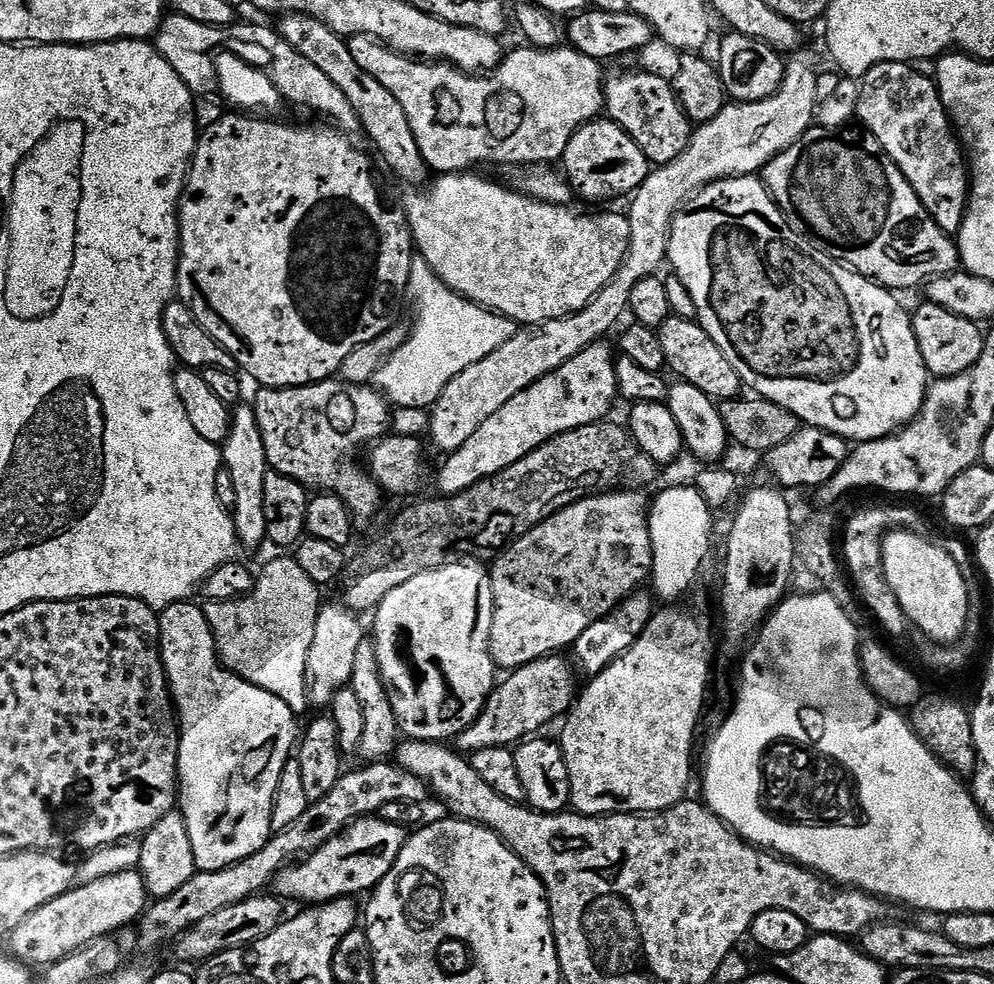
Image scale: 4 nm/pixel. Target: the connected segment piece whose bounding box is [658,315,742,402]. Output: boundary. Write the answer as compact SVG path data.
M671 315L658 331L662 350L666 353L666 365L680 375L677 377L683 383L698 386L698 390L702 390L717 402L735 400L741 395L740 375L736 373L734 366L730 366L726 354L722 354L722 350L718 350L718 346L696 320Z

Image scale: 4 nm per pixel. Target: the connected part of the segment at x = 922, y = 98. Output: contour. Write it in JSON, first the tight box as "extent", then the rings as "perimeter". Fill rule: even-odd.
{"extent":[856,62,970,234],"perimeter":[[[890,62],[876,64],[863,76],[859,85],[856,120],[878,138],[941,230],[949,234],[959,233],[964,214],[968,211],[970,168],[935,80],[922,78],[911,63]]]}

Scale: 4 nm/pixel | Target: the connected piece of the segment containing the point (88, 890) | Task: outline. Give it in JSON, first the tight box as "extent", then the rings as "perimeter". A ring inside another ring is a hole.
{"extent":[10,870,150,966],"perimeter":[[[136,870],[77,883],[58,898],[46,902],[46,906],[34,910],[34,914],[26,917],[10,933],[11,955],[29,966],[56,964],[87,944],[111,937],[116,934],[112,932],[127,924],[135,925],[143,917],[149,904],[150,897],[144,878]]]}

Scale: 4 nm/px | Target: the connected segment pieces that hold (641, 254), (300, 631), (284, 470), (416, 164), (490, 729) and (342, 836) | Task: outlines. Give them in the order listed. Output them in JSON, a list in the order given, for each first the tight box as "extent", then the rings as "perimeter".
[{"extent":[430,55,819,454],"perimeter":[[[793,55],[785,63],[783,84],[774,95],[749,104],[725,103],[718,118],[710,118],[710,122],[699,125],[693,131],[686,150],[682,150],[674,162],[666,162],[649,171],[642,186],[632,193],[632,205],[626,209],[630,222],[630,246],[624,265],[581,312],[554,318],[545,324],[521,327],[506,346],[498,346],[498,350],[494,350],[494,354],[486,354],[482,362],[466,366],[466,370],[462,370],[462,374],[455,376],[446,390],[442,390],[430,409],[430,436],[432,432],[432,444],[438,451],[443,454],[458,451],[462,442],[467,442],[486,418],[494,418],[494,414],[498,414],[510,398],[546,374],[566,366],[566,362],[570,362],[576,354],[582,354],[586,346],[601,343],[607,337],[604,335],[623,316],[629,315],[630,290],[648,276],[657,275],[660,267],[665,267],[672,219],[696,193],[719,180],[763,173],[764,167],[774,157],[808,132],[815,121],[819,73],[810,57],[800,55]]]},{"extent":[203,554,322,718],"perimeter":[[[280,554],[277,560],[272,560],[264,569],[259,569],[256,585],[249,596],[230,602],[208,602],[203,605],[216,639],[220,663],[246,682],[282,698],[282,702],[290,706],[297,718],[303,717],[303,712],[309,711],[310,708],[306,686],[306,657],[310,655],[310,645],[314,643],[314,626],[318,622],[318,614],[322,607],[320,592],[321,585],[315,584],[302,571],[302,566],[298,566],[295,558],[288,554]]]},{"extent":[254,378,392,521],"perimeter":[[[339,378],[301,388],[261,387],[259,391],[254,407],[269,469],[294,478],[309,490],[342,498],[357,521],[378,515],[382,489],[356,465],[356,452],[363,453],[389,435],[392,412],[379,391],[367,384],[346,384]]]},{"extent":[278,16,430,186],"perimeter":[[[309,16],[283,17],[279,21],[278,31],[286,43],[294,46],[298,54],[302,54],[302,58],[314,62],[314,66],[318,66],[318,70],[322,70],[322,74],[326,74],[326,78],[330,78],[330,82],[334,82],[334,86],[338,86],[342,94],[346,94],[346,102],[354,106],[363,133],[367,133],[372,139],[389,170],[406,183],[412,184],[408,186],[423,185],[429,179],[430,169],[422,158],[422,150],[418,150],[418,138],[414,138],[414,130],[410,130],[406,110],[402,110],[398,98],[394,98],[394,94],[390,94],[390,90],[386,90],[386,86],[382,86],[378,78],[366,74],[366,70],[362,70],[362,66],[354,62],[348,49],[348,40],[334,34],[330,26]]]},{"extent":[454,654,578,753],"perimeter":[[[560,654],[544,656],[526,666],[515,669],[508,681],[497,683],[483,710],[454,744],[461,753],[485,752],[491,748],[512,748],[535,737],[539,728],[552,724],[567,713],[578,695],[578,683],[570,665]]]},{"extent":[274,815,409,905],"perimeter":[[[379,815],[365,816],[363,820],[356,820],[345,832],[340,832],[333,840],[326,842],[314,854],[299,861],[295,866],[289,866],[276,877],[274,892],[277,897],[289,896],[292,900],[308,900],[309,905],[324,904],[328,900],[337,900],[340,896],[355,897],[356,892],[371,893],[376,885],[390,874],[402,846],[408,841],[409,833],[405,825],[391,824],[389,820],[381,820]]]}]

